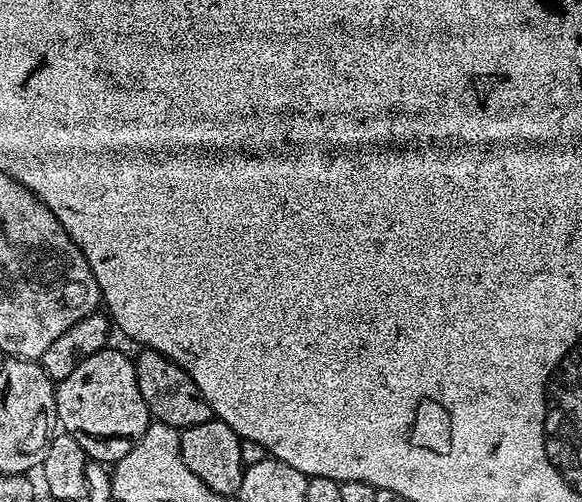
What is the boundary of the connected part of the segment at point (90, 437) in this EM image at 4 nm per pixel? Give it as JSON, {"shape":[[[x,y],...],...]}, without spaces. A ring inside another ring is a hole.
{"shape":[[[113,348],[88,356],[72,376],[57,383],[54,407],[58,410],[57,425],[84,448],[87,459],[103,464],[113,464],[128,456],[152,421],[144,396],[140,396],[140,384],[136,384],[131,355]]]}

